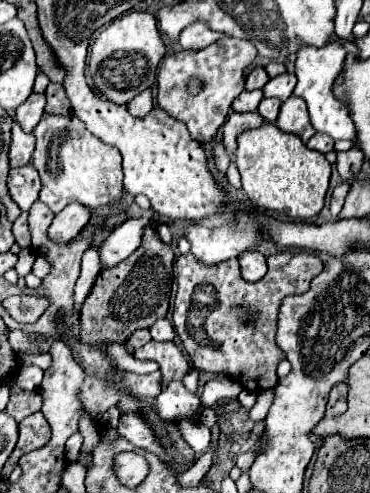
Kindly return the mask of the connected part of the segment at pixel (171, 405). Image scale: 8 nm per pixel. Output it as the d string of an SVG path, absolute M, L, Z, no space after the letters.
M171 380L167 388L155 398L155 406L161 418L165 420L181 420L181 418L197 418L203 412L201 400L197 394L191 394L181 380Z

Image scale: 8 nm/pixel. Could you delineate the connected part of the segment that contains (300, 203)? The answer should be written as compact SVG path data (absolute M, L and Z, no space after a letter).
M273 124L245 130L237 136L237 150L233 160L239 174L243 176L245 194L257 206L279 212L293 220L309 220L321 212L329 188L331 164L321 152L309 150L299 140L299 136L281 132Z

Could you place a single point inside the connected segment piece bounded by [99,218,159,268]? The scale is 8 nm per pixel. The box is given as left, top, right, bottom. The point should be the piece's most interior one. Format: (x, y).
(125, 239)

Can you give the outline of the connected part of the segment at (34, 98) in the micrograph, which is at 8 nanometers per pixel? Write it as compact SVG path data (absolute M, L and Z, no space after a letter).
M31 94L17 110L15 110L15 120L17 124L23 128L23 132L31 134L35 124L39 124L39 120L45 114L45 96L43 94Z

